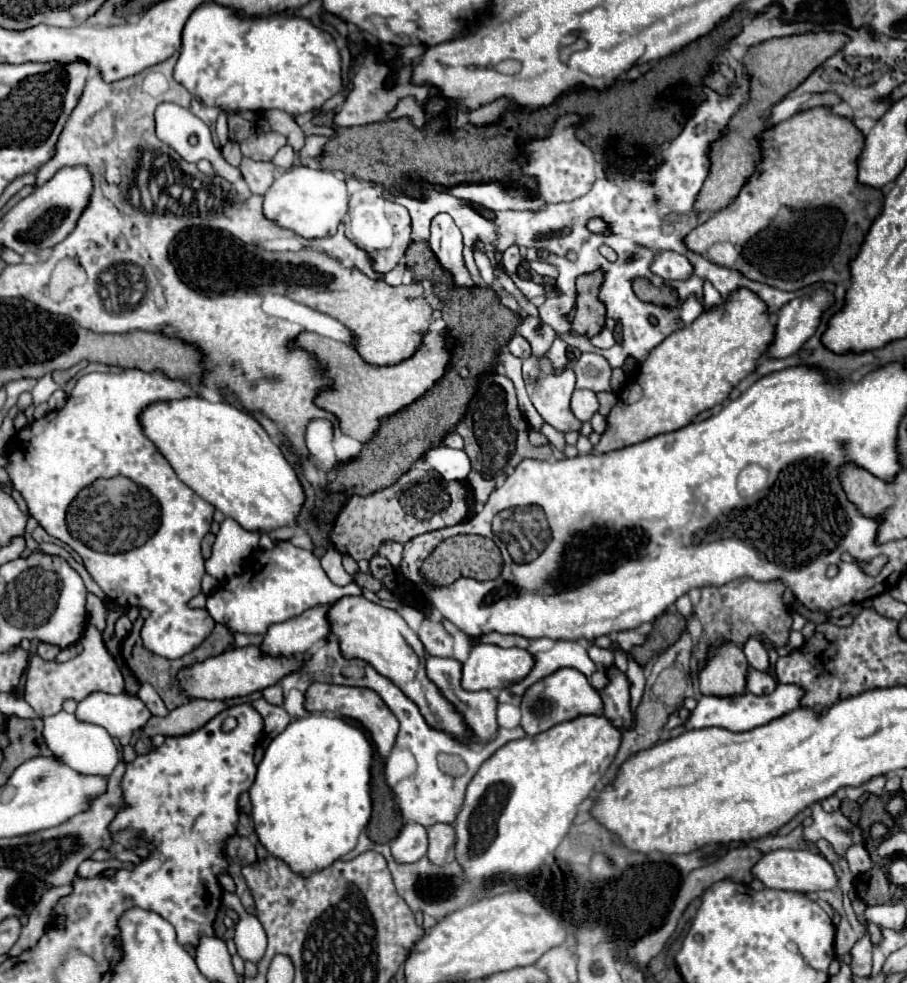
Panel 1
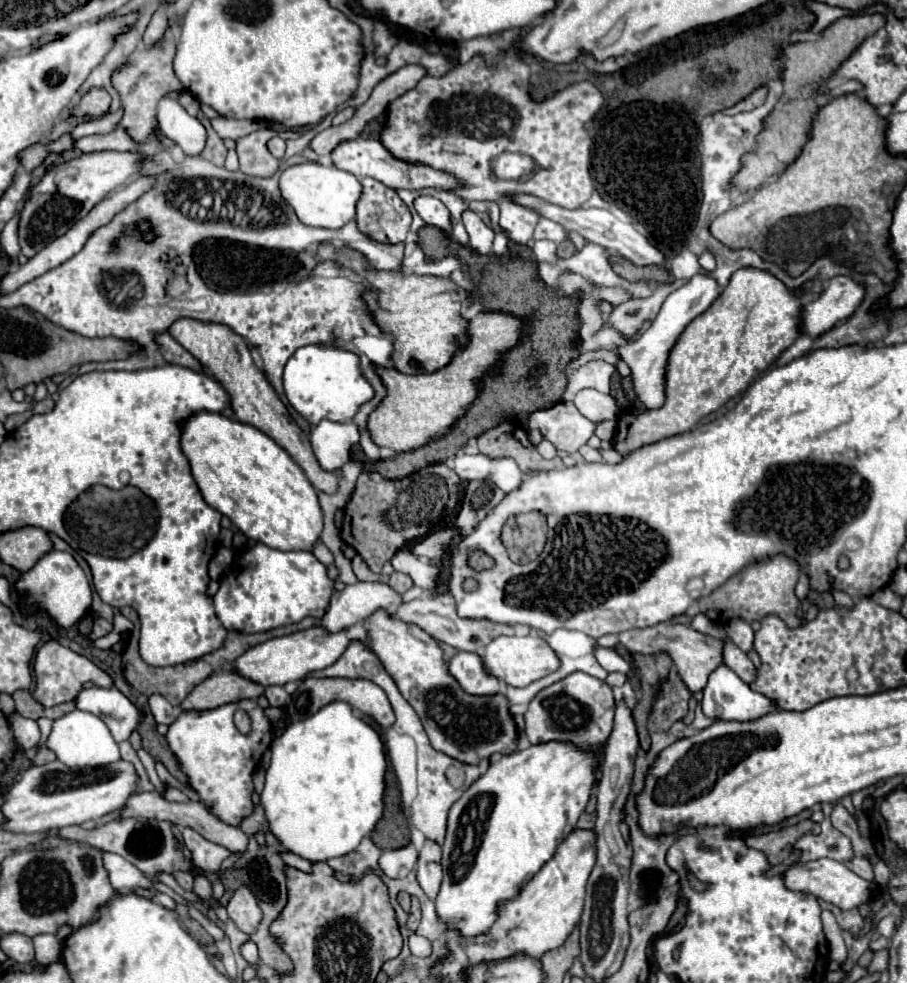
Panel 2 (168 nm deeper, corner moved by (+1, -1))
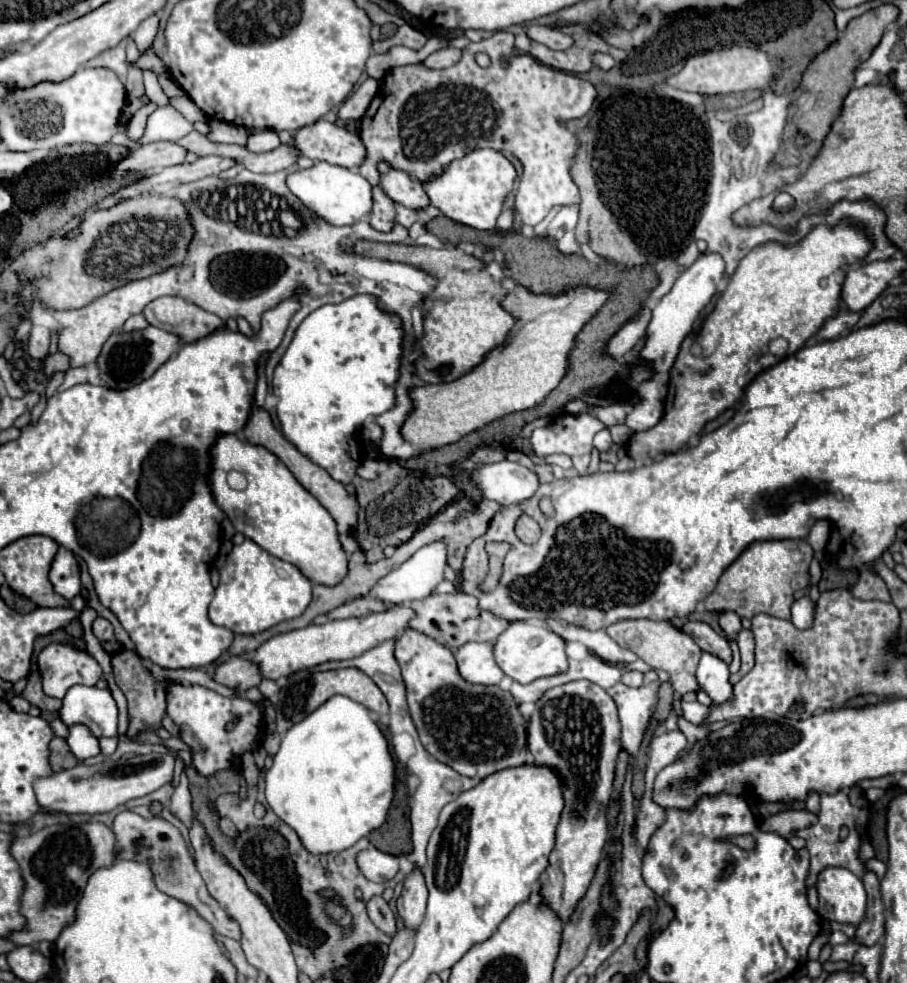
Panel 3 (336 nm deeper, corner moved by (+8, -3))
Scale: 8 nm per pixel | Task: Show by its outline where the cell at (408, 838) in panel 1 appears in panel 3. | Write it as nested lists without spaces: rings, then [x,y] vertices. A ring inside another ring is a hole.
[[[369,846],[367,850],[359,852],[357,864],[359,864],[363,876],[373,880],[373,882],[393,880],[393,876],[399,870],[399,858],[385,854],[385,852],[377,850],[375,846]]]

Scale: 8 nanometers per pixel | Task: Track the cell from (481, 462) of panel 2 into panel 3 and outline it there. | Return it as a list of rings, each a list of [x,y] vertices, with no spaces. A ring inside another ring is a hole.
[[[511,460],[477,464],[471,468],[469,478],[483,492],[483,496],[499,502],[501,506],[531,498],[539,486],[539,480],[531,470]]]

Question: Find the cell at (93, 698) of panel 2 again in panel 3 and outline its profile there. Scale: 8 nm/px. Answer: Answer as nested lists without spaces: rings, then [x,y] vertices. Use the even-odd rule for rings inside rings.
[[[73,686],[59,716],[65,724],[87,724],[95,736],[117,736],[117,704],[107,688]]]

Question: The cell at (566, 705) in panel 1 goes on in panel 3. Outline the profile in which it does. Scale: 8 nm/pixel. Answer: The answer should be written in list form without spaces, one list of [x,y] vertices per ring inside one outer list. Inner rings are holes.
[[[573,680],[547,690],[529,718],[527,750],[533,754],[535,764],[555,768],[563,780],[565,808],[557,826],[555,848],[549,854],[549,868],[539,876],[539,894],[557,918],[567,922],[585,896],[609,838],[605,808],[613,794],[615,756],[621,750],[615,702],[589,680]]]

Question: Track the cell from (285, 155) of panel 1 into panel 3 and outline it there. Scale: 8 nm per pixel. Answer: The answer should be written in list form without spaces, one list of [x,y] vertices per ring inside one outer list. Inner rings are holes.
[[[265,130],[265,132],[257,132],[249,136],[247,148],[249,152],[271,152],[279,146],[279,136],[273,130]]]

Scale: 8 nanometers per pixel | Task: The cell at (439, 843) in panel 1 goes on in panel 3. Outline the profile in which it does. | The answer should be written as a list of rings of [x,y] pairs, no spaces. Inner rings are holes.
[[[415,866],[413,872],[407,874],[407,878],[403,882],[403,892],[397,900],[397,912],[405,920],[409,930],[417,930],[417,926],[421,924],[421,920],[425,916],[427,896],[429,896],[429,892],[425,886],[423,872],[419,866]]]

